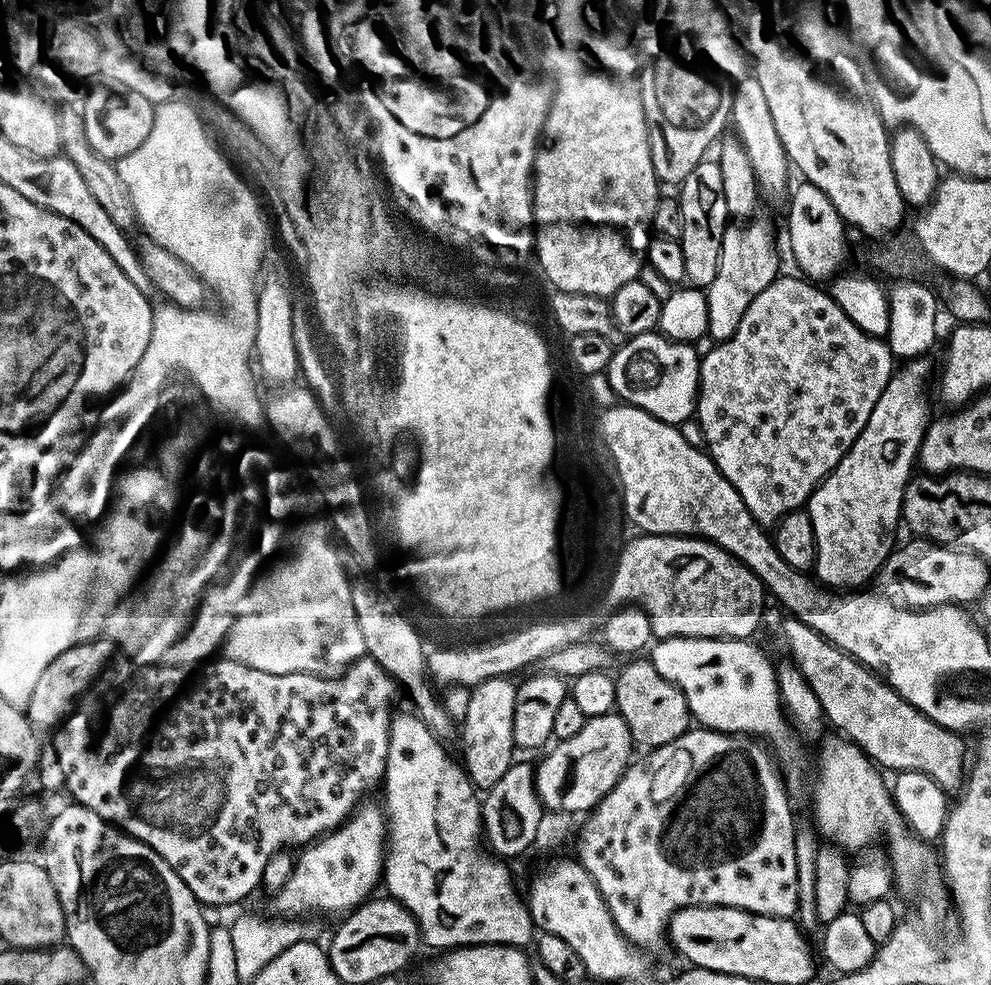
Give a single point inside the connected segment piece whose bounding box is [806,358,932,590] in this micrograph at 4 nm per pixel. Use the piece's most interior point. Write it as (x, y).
(854, 511)

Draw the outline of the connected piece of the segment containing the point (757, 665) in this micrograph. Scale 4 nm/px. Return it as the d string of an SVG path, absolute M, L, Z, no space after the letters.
M669 636L651 645L650 659L662 678L674 682L682 690L689 713L695 719L697 716L703 727L714 732L759 738L781 765L792 764L800 756L802 740L780 703L773 658L771 660L752 643L756 642Z

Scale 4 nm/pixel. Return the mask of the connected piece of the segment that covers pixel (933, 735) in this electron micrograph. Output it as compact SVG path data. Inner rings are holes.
M795 618L785 619L785 624L780 628L780 636L784 639L784 644L788 647L787 655L796 664L798 670L802 672L802 677L806 678L806 682L809 683L810 689L817 695L818 702L821 703L821 710L823 712L823 718L829 725L832 724L837 733L843 734L847 739L851 740L852 743L856 744L866 753L873 762L875 762L881 769L895 770L896 772L921 772L926 774L930 778L934 778L934 782L938 782L938 786L942 786L945 792L952 794L957 791L963 785L966 779L966 760L964 764L964 744L959 735L950 731L948 728L943 728L938 722L934 722L926 714L922 714L914 706L910 706L910 702L906 702L906 698L902 698L898 693L895 692L891 686L888 685L887 680L881 678L873 669L863 665L854 656L848 655L848 653L842 651L838 646L834 646L830 643L825 636L815 632L810 626L806 626L802 621Z

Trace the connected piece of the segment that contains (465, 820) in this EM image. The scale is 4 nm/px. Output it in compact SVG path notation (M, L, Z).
M408 712L392 717L388 766L382 781L382 804L386 809L386 851L382 884L383 887L388 887L387 895L407 908L408 913L416 919L423 943L427 947L429 944L439 950L451 950L473 944L531 945L534 925L528 905L521 893L520 896L516 893L512 876L504 865L507 863L482 847L482 800L477 789L468 779L463 763L457 757L455 760L444 749L447 748L445 741L439 740L420 721L419 716Z

